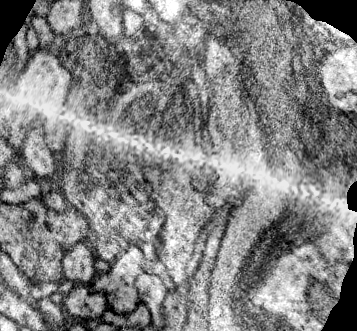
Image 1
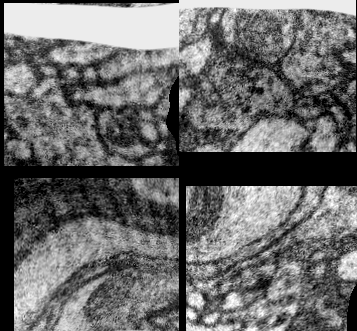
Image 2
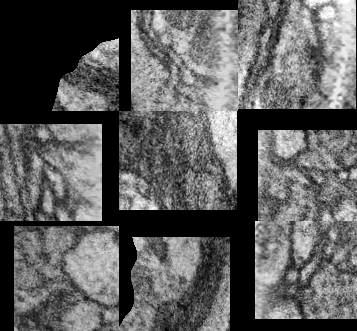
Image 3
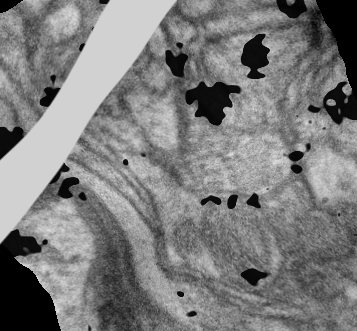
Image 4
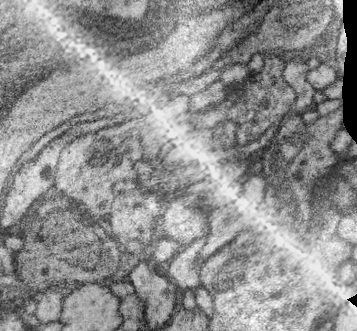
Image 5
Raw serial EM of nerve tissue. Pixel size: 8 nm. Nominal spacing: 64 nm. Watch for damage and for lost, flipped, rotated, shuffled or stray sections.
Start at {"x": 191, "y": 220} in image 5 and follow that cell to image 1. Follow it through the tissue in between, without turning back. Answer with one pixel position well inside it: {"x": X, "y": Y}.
{"x": 76, "y": 265}

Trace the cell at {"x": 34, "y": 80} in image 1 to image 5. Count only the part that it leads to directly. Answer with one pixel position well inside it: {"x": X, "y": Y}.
{"x": 90, "y": 313}

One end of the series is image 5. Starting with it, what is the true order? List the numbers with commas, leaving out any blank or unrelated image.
5, 2, 3, 4, 1

